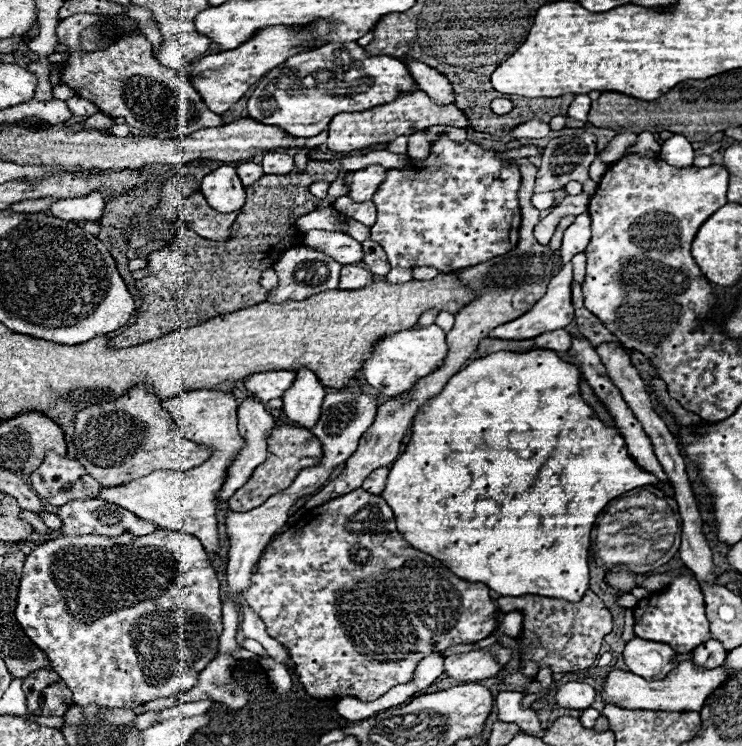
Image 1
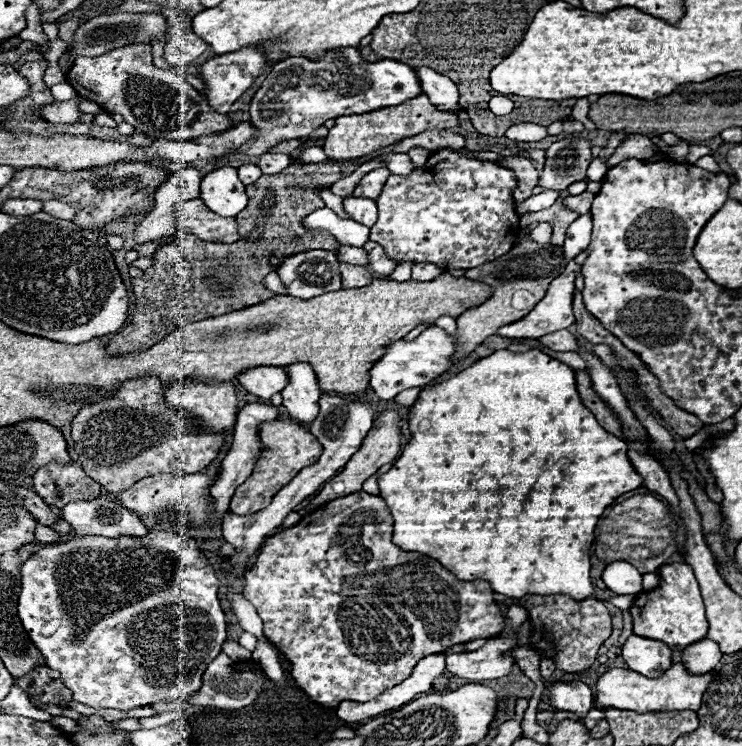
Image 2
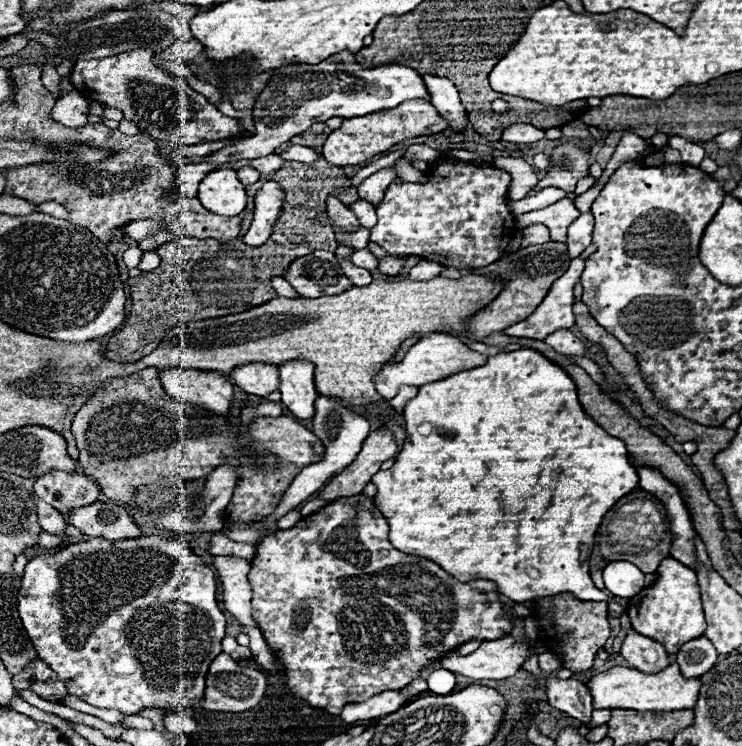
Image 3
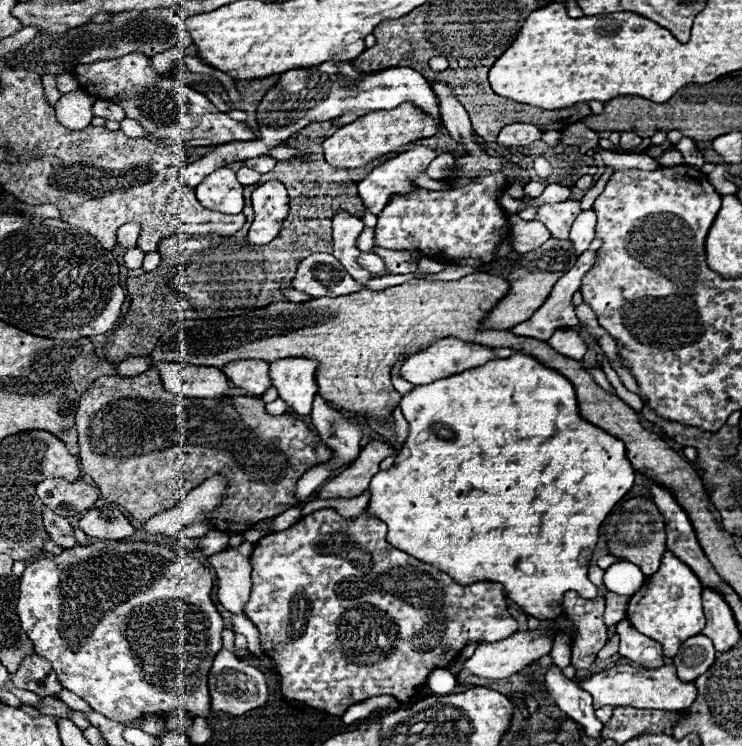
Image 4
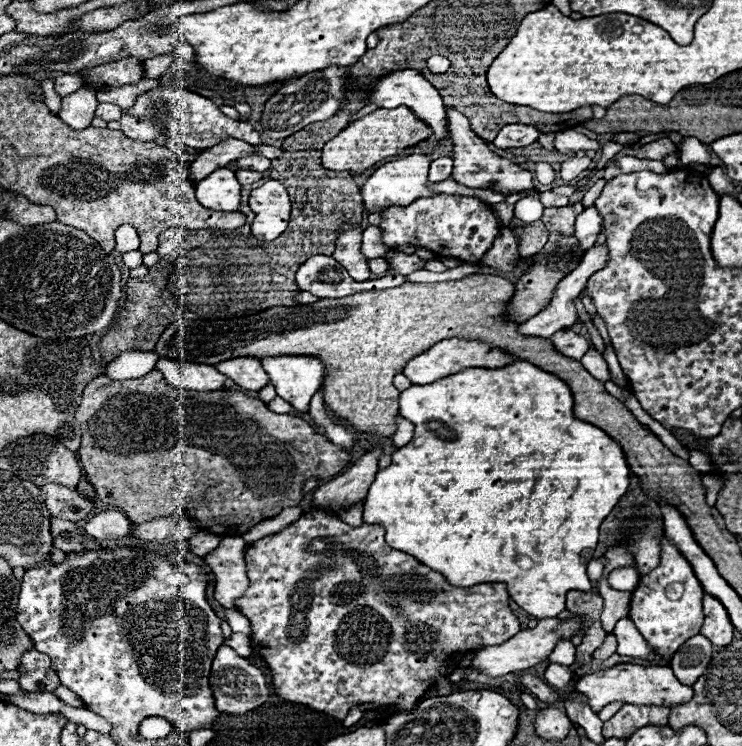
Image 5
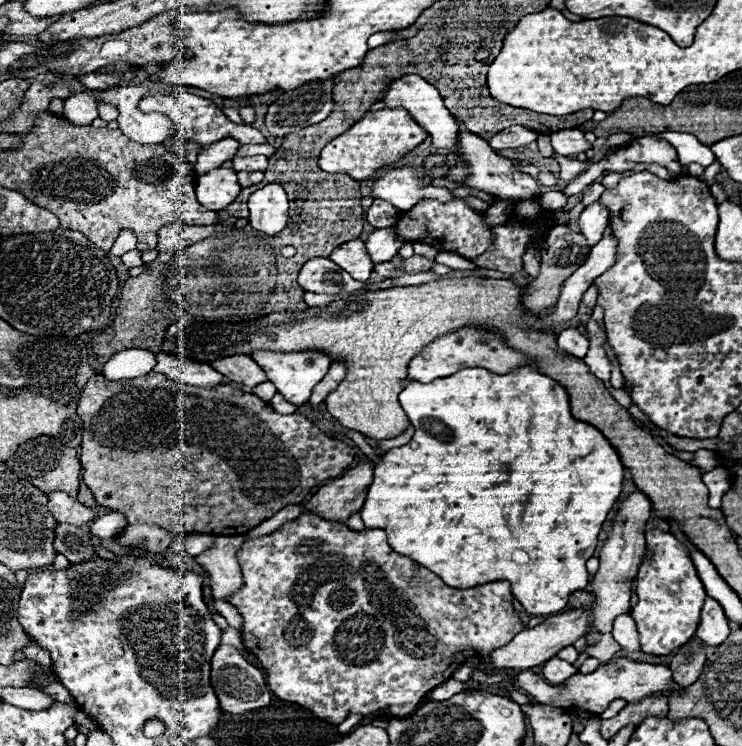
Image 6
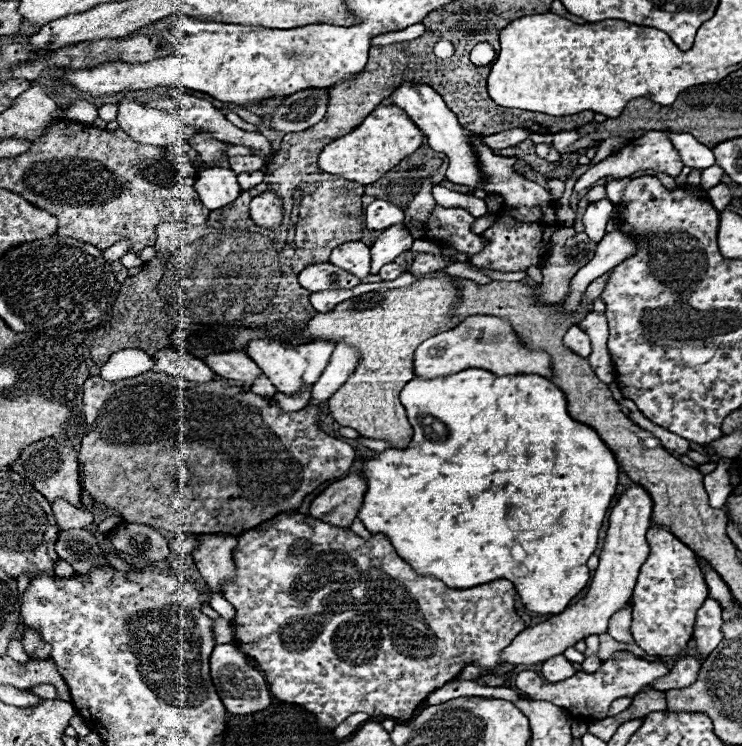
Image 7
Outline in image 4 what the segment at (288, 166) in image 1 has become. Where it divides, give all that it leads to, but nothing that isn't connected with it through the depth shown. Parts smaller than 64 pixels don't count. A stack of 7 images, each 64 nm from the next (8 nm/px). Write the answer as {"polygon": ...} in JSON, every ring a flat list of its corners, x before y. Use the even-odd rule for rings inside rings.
{"polygon":[[258,156,258,160,244,160,246,168,254,168,260,174,270,172,274,168,274,164,276,164,276,160,270,158,270,156]]}

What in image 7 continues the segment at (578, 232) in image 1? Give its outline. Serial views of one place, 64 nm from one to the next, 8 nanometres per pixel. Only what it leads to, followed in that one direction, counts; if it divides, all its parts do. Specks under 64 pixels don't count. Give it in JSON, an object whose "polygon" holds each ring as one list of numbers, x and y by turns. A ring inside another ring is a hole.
{"polygon":[[602,199,588,206,583,216,583,224,586,226,586,234,590,240,602,240,606,236,606,225,611,219,614,205,607,199]]}

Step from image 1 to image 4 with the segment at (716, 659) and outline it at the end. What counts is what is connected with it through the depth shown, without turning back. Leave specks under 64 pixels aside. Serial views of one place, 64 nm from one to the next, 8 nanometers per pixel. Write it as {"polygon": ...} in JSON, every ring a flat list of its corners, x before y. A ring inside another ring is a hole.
{"polygon":[[698,634,698,636,692,636,690,640,686,640,678,654,674,656,674,666,676,666,676,672,678,672,678,678,682,682,694,682,702,672,706,672,712,662,714,662,714,646,712,642]]}

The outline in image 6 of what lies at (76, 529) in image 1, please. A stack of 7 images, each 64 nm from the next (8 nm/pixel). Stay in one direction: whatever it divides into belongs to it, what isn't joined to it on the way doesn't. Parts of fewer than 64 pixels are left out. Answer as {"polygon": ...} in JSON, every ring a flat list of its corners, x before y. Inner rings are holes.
{"polygon":[[110,512,110,514,104,514,104,516,100,516,98,520,94,520,92,526,90,526,90,532,92,532,94,536,98,536,98,538,104,540,104,538,114,538,114,536,118,536,126,526,128,526,128,522,126,522,124,514,120,514,120,512]]}

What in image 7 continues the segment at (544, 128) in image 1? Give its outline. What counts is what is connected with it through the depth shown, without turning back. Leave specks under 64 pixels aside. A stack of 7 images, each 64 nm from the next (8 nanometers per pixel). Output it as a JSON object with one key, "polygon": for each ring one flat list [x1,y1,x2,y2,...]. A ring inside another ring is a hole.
{"polygon":[[512,128,512,130,506,130,506,132,498,132,494,136,486,136,484,144,490,146,492,150,502,150,502,148,508,148,508,146,516,146,516,144,528,140,528,138,530,138,528,130]]}

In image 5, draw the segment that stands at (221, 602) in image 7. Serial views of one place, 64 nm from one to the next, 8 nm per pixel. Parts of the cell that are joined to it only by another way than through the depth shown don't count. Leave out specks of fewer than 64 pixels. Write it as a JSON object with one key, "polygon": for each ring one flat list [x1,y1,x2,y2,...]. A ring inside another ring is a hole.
{"polygon":[[226,610,226,620,234,632,244,632,250,636,250,622,238,610]]}

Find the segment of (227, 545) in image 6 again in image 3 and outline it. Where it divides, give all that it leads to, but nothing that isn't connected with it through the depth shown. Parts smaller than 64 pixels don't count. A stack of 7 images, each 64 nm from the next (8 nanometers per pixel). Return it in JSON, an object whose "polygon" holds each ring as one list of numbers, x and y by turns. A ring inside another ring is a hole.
{"polygon":[[214,556,212,560,220,584,222,584,222,602,226,610,242,624,242,626,258,626,250,616,250,562,236,556]]}

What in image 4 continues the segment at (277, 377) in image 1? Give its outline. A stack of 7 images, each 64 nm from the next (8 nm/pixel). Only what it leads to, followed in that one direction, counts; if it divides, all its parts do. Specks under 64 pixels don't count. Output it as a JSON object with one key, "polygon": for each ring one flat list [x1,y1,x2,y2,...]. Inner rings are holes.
{"polygon":[[236,360,234,364,226,364,226,368,220,368,238,388,244,388,250,394,264,394,270,386,270,374,268,374,268,362,264,360]]}

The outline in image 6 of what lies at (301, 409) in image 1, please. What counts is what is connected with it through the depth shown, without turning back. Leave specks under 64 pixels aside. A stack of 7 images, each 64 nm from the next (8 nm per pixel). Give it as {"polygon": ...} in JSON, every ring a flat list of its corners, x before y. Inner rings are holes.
{"polygon":[[306,350,306,352,252,352,252,358,260,364,260,368,266,372,268,380,278,388,278,392,292,404,302,406,308,402,314,386,322,380,322,376,330,368,330,356,318,350]]}

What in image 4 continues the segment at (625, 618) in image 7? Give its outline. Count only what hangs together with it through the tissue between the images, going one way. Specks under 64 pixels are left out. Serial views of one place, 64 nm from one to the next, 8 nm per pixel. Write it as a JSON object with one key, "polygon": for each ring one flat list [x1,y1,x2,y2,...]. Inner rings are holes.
{"polygon":[[620,620,616,624,616,634,620,636,620,650,618,654,638,662,644,668,660,668,664,666,662,648,658,642,642,636,628,620]]}

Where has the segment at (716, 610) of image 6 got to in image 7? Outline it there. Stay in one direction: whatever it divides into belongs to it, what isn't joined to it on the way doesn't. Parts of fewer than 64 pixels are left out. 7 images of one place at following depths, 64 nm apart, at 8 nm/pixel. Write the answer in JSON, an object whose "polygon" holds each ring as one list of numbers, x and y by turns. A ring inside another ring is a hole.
{"polygon":[[708,598,696,612,696,622,694,622,694,642,700,658,706,658,722,642,722,632,720,632,722,622,724,620,720,604]]}

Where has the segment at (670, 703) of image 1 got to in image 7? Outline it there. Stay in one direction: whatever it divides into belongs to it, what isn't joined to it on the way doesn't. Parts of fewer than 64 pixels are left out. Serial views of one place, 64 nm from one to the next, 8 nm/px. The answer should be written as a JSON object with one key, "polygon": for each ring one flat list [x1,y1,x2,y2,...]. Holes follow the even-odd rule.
{"polygon":[[618,650,608,660,604,660,602,666,596,672,592,672,592,674,576,672,572,678,566,678,566,680,556,682,556,684,546,682,542,676,538,676,532,670,520,672,518,678,516,678,516,688,522,692,524,698,552,702,552,704,556,704,560,708,566,708,576,718,580,716,582,720,602,720,602,718,608,716,610,704,616,698,636,696,644,688,650,688,650,684,656,678,662,678,666,674,668,674,668,668,664,664,642,660,642,658,634,656,632,652,628,652,628,650]]}

